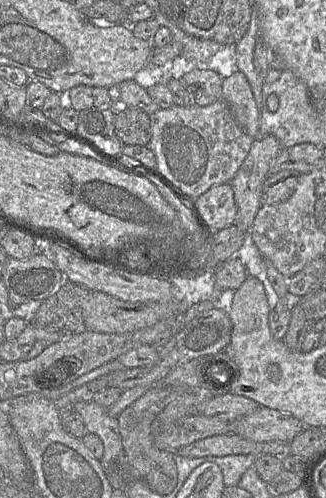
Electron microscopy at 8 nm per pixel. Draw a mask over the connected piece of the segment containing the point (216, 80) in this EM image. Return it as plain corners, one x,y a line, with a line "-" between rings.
196,68
179,80
190,94
193,104
208,106
222,99
223,78
213,70

